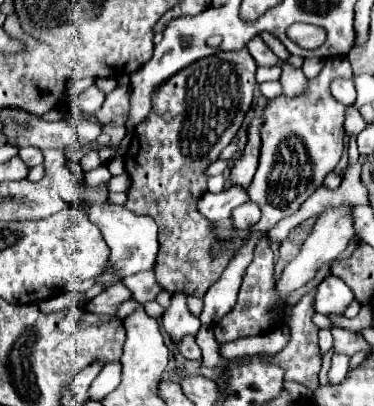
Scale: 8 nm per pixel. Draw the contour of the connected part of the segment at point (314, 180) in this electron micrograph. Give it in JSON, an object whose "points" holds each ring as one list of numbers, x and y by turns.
{"points":[[346,56,330,58,322,72,316,78,308,80,304,94,294,98,280,94,278,98,266,102,262,110,264,124,260,130,260,164,252,184,248,186,248,200,260,206,262,218,252,226,250,234,238,248,238,254,234,254,234,258,230,260,228,284,234,286,236,294,246,274,246,268,254,258,254,246,258,244,258,238,266,234,278,220,294,214,306,202,306,198,324,182,324,176,336,168,344,148,346,106,332,98,330,82,334,78,350,78,350,74,352,68]]}

